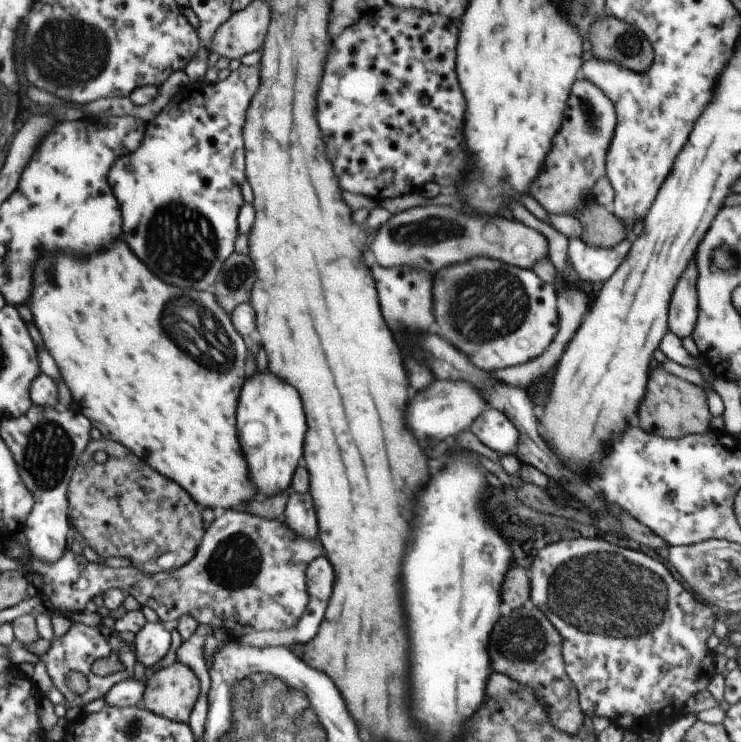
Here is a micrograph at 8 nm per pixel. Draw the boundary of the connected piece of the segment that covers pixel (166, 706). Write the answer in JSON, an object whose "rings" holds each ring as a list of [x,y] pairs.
{"rings":[[[177,661],[147,678],[142,707],[168,720],[189,723],[200,693],[201,684],[194,671]]]}

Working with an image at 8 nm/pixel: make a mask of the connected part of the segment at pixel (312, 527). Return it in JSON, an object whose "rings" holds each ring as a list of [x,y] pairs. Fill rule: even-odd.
{"rings":[[[296,492],[290,494],[288,506],[286,506],[286,524],[304,538],[318,536],[318,520],[316,520],[310,494],[296,494]]]}

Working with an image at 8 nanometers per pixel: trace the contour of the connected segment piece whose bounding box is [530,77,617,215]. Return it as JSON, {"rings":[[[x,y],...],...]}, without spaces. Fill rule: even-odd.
{"rings":[[[578,78],[570,92],[568,108],[552,142],[552,150],[546,154],[546,168],[530,188],[530,194],[548,214],[570,215],[574,210],[582,210],[582,203],[586,206],[587,202],[592,202],[592,187],[598,178],[606,176],[606,153],[616,123],[614,103],[594,83]]]}

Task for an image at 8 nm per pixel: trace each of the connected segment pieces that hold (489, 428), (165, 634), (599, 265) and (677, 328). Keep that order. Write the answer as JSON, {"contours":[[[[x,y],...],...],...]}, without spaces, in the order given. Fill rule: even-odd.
{"contours":[[[[494,407],[483,410],[468,430],[480,439],[482,444],[500,454],[513,454],[520,438],[514,423]]],[[[147,622],[142,630],[135,635],[135,657],[147,669],[156,664],[168,654],[171,643],[171,628],[164,623]]],[[[567,237],[567,255],[582,280],[606,282],[628,256],[632,242],[627,238],[612,248],[598,248],[586,244],[580,237]]],[[[690,260],[690,266],[682,272],[682,278],[676,284],[676,290],[672,294],[670,304],[670,316],[668,316],[668,328],[676,336],[690,337],[697,321],[697,276],[699,270]]]]}

